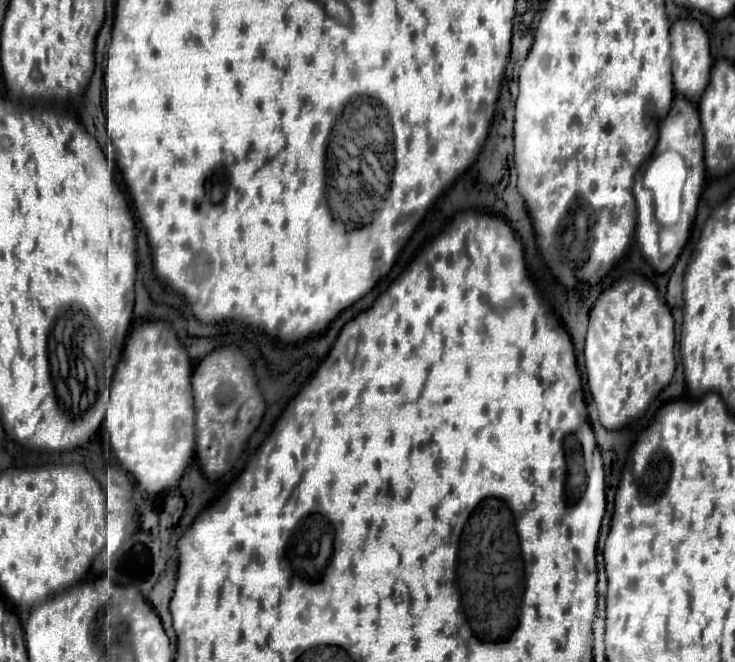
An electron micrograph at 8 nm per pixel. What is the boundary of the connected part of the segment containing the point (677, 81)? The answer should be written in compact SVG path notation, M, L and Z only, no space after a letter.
M695 19L677 21L671 27L671 59L673 59L673 87L677 95L683 95L689 101L695 101L705 91L705 85L709 85L709 73L711 73L711 53L709 53L709 39L701 23Z

